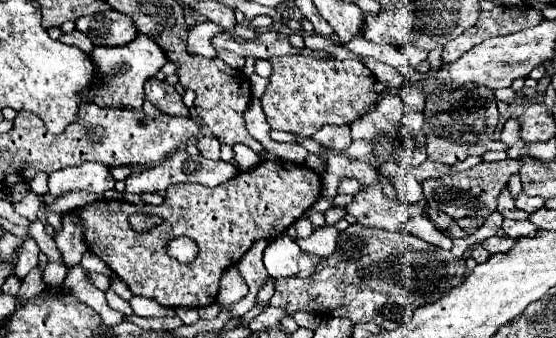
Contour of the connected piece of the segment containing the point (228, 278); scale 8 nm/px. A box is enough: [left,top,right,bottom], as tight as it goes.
[216,267,248,305]

